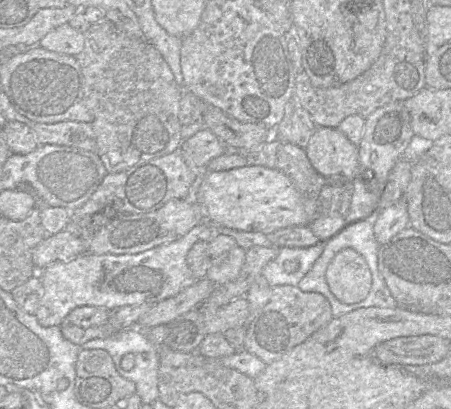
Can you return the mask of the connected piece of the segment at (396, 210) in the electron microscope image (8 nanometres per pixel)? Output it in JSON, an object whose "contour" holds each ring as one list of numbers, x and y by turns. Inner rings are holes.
{"contour":[[399,202,382,209,380,214,374,218,374,235,377,242,383,245,409,226,406,203]]}

